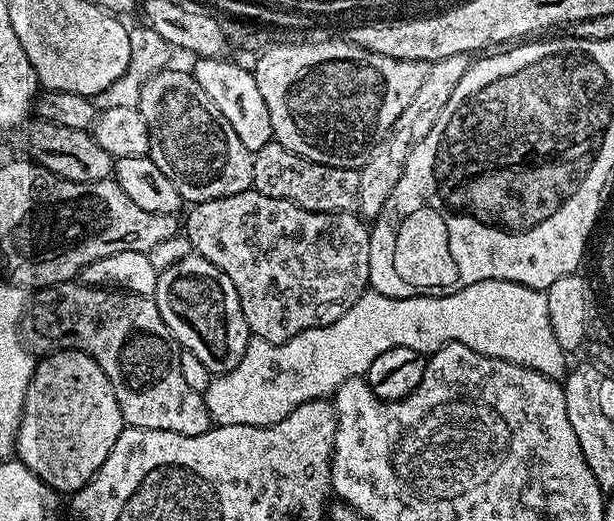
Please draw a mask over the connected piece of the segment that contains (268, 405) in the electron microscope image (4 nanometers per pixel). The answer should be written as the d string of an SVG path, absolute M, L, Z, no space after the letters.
M480 281L454 293L445 293L442 297L388 297L367 291L342 317L335 319L333 325L308 329L281 345L250 336L249 346L239 367L228 375L218 376L212 382L211 389L221 397L234 393L233 401L237 404L233 409L234 422L271 427L291 415L291 411L295 411L295 407L304 401L324 398L336 391L348 377L368 374L371 363L375 363L383 351L407 347L422 355L432 355L453 341L471 347L485 357L498 357L501 361L527 365L545 377L561 379L567 372L567 353L560 349L555 332L551 329L546 294L539 289L516 285L513 281Z

